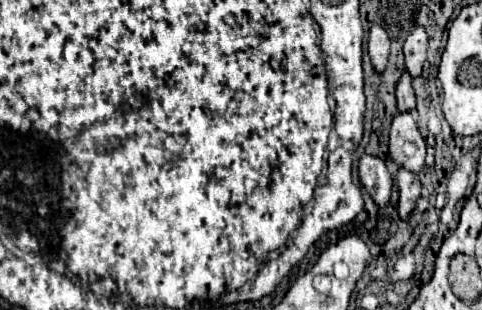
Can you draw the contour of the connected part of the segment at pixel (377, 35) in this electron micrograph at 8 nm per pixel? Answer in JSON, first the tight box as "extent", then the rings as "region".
{"extent":[367,24,389,74],"region":[[[375,24],[371,28],[367,50],[369,50],[369,58],[371,58],[371,64],[373,64],[375,72],[381,74],[385,70],[387,58],[389,58],[389,38],[387,38],[387,32],[383,30],[383,26]]]}

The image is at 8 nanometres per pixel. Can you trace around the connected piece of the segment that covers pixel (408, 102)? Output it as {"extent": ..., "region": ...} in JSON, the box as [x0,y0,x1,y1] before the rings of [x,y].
{"extent":[397,72,415,112],"region":[[[407,72],[397,84],[397,108],[399,112],[411,112],[415,108],[415,94],[411,88],[411,76]]]}

